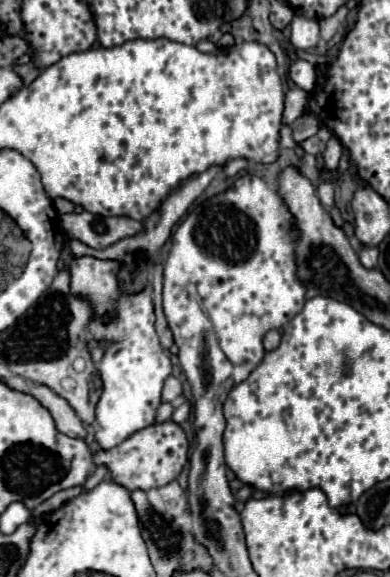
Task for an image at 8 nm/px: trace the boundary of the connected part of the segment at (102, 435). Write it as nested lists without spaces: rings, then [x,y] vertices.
[[[81,257],[81,259],[71,259],[69,267],[71,267],[73,291],[77,291],[77,295],[85,295],[85,299],[89,299],[97,311],[97,319],[89,323],[89,333],[93,337],[107,337],[113,341],[113,345],[107,349],[99,365],[101,379],[103,379],[103,395],[97,403],[97,419],[95,419],[95,429],[99,425],[97,435],[95,435],[97,443],[101,445],[101,449],[111,449],[117,443],[125,441],[131,433],[155,423],[155,415],[161,405],[161,389],[163,389],[165,379],[171,375],[171,361],[163,353],[155,327],[153,327],[155,315],[153,315],[149,289],[145,289],[141,295],[133,295],[133,299],[121,299],[121,295],[117,295],[117,279],[113,279],[113,275],[117,273],[117,263],[105,263],[93,257]]]

